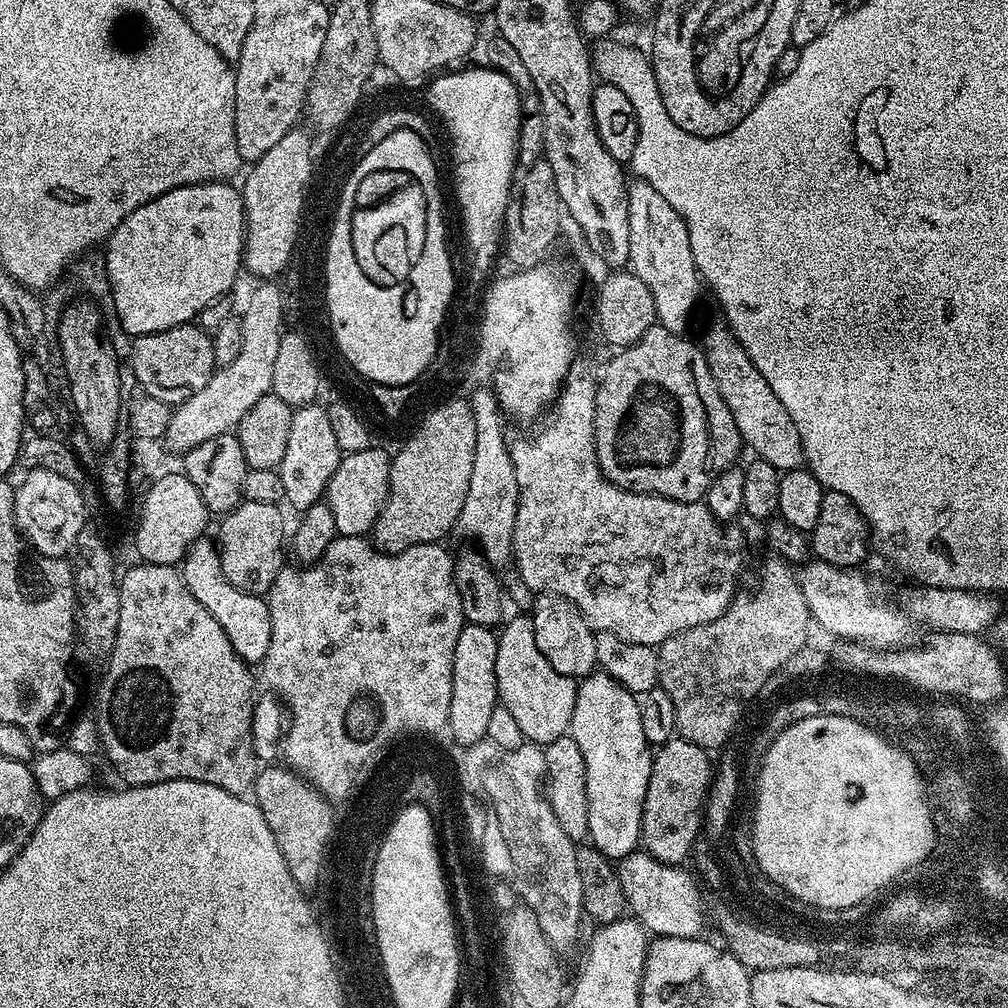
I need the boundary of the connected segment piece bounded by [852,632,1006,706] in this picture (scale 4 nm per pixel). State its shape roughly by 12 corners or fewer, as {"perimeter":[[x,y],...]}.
{"perimeter":[[970,632],[853,653],[859,669],[974,706],[1005,697],[1001,653]]}

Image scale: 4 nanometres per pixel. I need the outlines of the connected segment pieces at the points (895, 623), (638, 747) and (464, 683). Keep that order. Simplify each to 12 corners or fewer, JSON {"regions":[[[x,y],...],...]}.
{"regions":[[[812,558],[799,569],[818,623],[879,645],[909,617],[860,570]],[[605,672],[576,685],[588,840],[641,847],[654,755],[639,699]],[[465,623],[454,646],[447,731],[488,735],[497,633]]]}

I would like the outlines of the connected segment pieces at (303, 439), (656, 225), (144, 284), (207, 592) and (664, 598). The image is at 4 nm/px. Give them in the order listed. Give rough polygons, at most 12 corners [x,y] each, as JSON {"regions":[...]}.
{"regions":[[[295,409],[278,469],[295,510],[321,503],[340,465],[328,409]],[[628,184],[629,269],[657,321],[683,333],[700,275],[685,220]],[[214,180],[134,210],[106,241],[135,338],[233,291],[244,198]],[[215,539],[195,540],[182,561],[190,594],[214,614],[249,666],[270,650],[263,595],[222,572]],[[597,381],[512,440],[512,556],[596,632],[659,646],[738,591],[744,536],[611,484]]]}

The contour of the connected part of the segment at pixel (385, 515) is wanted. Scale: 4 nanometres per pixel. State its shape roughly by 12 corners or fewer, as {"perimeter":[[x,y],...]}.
{"perimeter":[[466,400],[392,460],[380,551],[455,529],[476,435]]}

